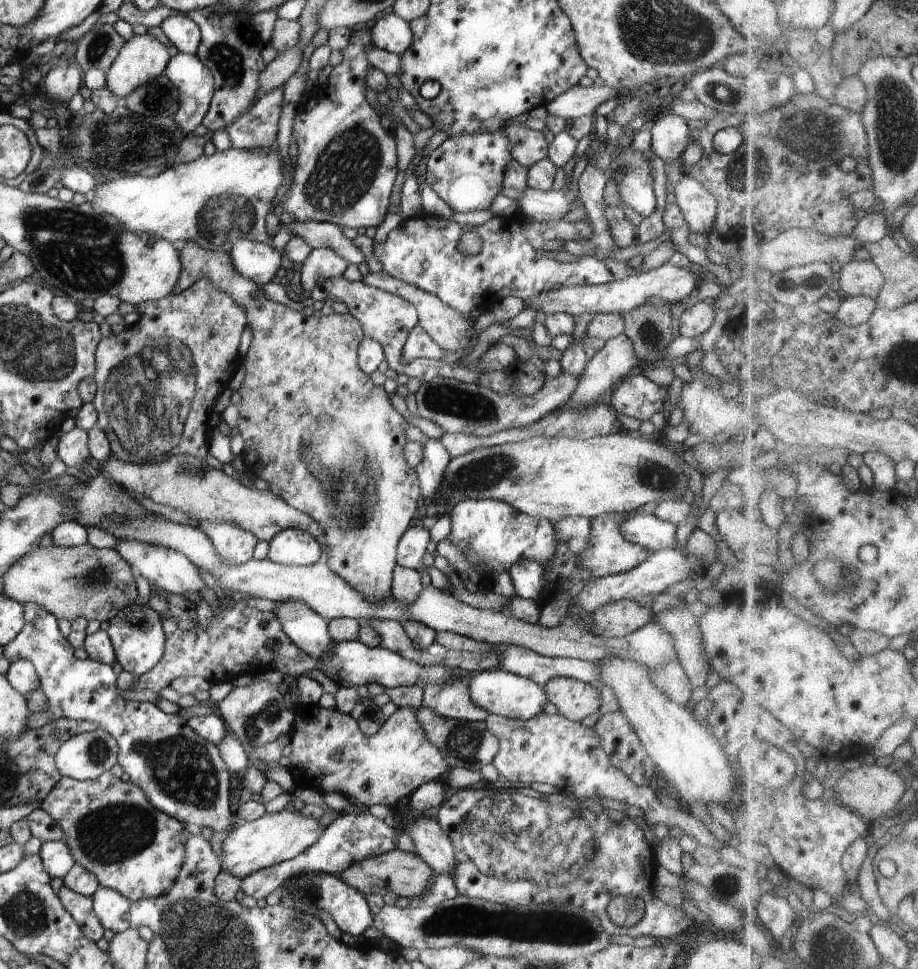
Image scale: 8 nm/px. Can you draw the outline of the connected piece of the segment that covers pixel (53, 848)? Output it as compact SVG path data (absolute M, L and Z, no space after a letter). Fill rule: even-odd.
M60 840L42 842L38 855L52 878L62 878L77 863L70 847Z

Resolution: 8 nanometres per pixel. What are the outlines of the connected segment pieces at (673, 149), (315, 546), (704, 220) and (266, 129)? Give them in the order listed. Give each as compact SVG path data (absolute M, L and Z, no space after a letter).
M664 113L650 125L652 151L665 163L676 159L690 144L691 129L681 116Z
M284 529L269 540L267 559L283 565L313 565L322 560L322 548L312 533Z
M684 175L675 188L675 197L683 218L688 223L689 232L701 232L713 236L713 226L717 215L717 200L698 180Z
M280 87L263 94L242 116L225 128L232 147L250 150L278 146L278 120L285 104Z

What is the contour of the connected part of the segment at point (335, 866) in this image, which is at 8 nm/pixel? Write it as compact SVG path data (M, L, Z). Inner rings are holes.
M370 813L340 814L331 824L325 826L316 842L309 846L302 854L293 859L281 862L271 867L257 870L241 879L242 892L252 898L266 898L273 890L291 876L300 873L326 873L340 877L341 874L355 862L375 857L389 850L396 849L396 832L391 820L381 820Z

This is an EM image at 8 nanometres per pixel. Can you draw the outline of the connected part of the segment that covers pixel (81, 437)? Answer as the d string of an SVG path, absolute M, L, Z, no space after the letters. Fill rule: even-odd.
M74 427L69 432L62 434L56 446L56 452L64 464L80 470L82 464L88 464L88 456L91 455L87 431Z

